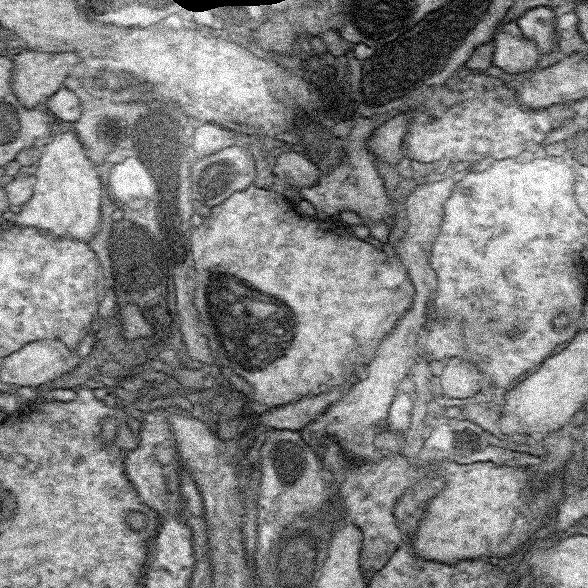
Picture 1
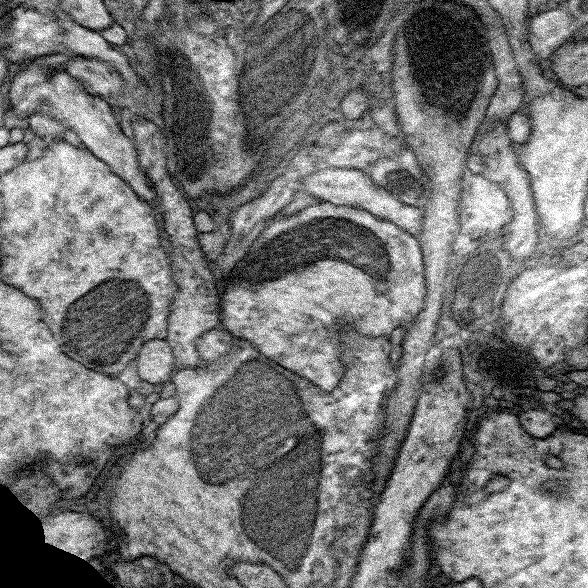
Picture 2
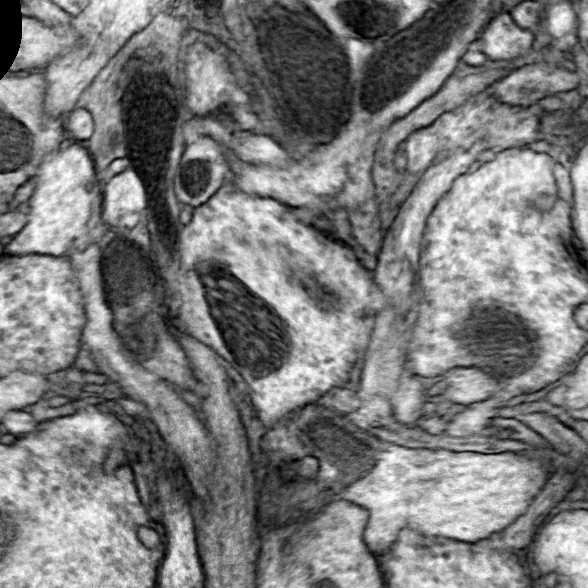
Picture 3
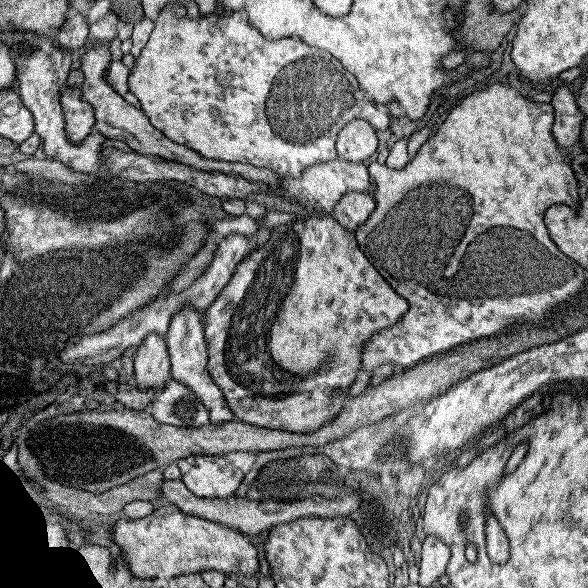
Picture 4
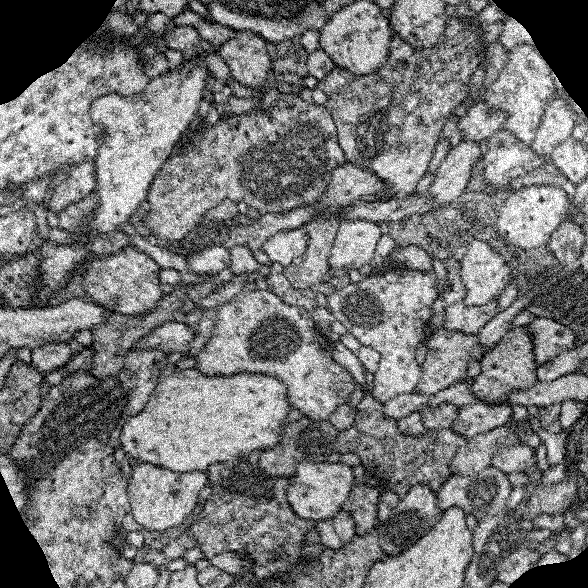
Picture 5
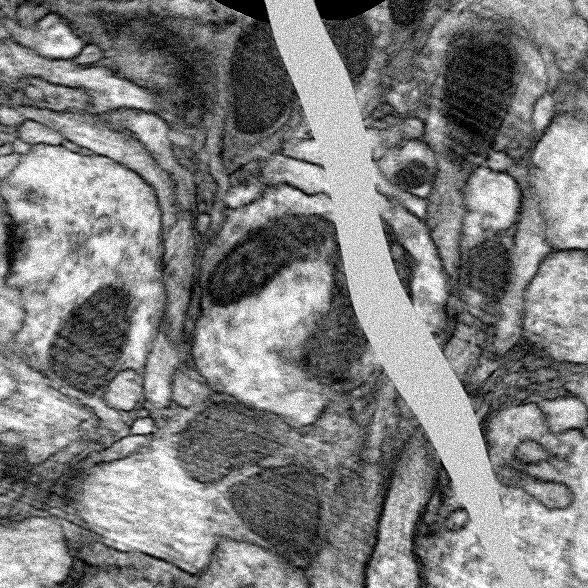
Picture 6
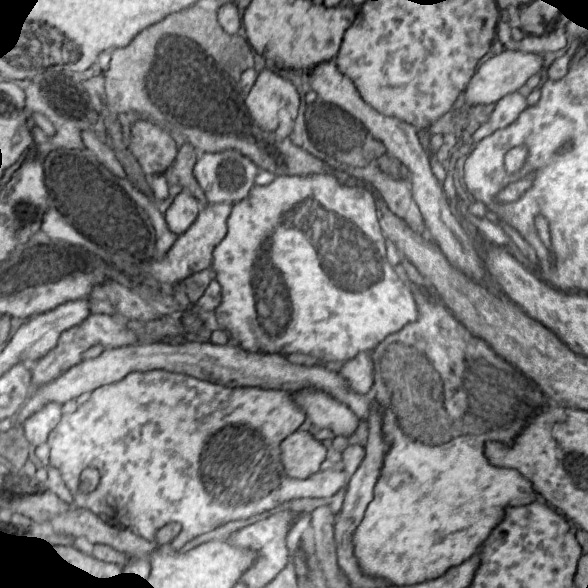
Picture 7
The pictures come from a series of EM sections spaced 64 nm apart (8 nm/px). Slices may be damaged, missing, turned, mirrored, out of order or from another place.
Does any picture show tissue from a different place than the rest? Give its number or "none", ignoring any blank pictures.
5

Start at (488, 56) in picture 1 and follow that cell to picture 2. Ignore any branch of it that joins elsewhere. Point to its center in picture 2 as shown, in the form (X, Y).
(116, 36)

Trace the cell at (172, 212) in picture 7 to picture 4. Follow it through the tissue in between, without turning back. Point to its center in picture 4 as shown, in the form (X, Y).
(151, 370)

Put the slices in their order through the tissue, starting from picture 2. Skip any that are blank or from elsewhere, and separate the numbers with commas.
2, 4, 6, 7, 3, 1

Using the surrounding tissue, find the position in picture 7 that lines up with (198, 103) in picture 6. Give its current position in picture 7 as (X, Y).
(100, 277)

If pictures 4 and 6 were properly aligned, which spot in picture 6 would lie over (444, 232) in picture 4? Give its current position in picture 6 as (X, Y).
(225, 459)

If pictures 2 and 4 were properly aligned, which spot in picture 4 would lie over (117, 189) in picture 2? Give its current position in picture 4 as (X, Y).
(178, 131)

